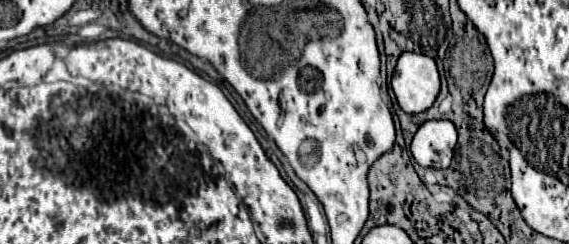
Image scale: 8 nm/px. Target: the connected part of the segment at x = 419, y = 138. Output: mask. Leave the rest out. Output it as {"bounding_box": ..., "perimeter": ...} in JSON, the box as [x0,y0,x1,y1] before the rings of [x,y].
{"bounding_box":[411,120,457,168],"perimeter":[[[429,120],[413,136],[411,154],[423,168],[449,168],[457,144],[457,130],[449,120]]]}

